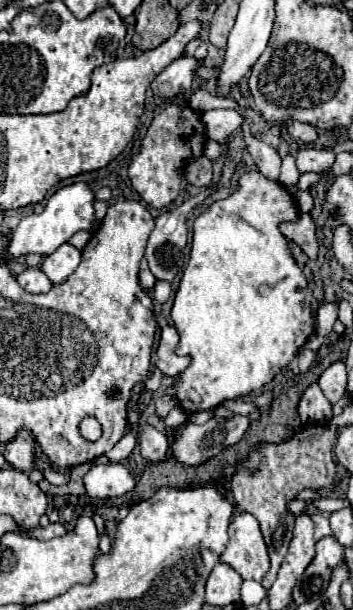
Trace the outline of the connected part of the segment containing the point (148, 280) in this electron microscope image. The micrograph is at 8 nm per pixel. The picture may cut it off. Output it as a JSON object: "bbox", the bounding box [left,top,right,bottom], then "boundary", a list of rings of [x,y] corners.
{"bbox":[139,259,155,289],"boundary":[[[143,259],[141,261],[141,273],[139,273],[139,281],[141,281],[141,287],[143,289],[153,289],[153,285],[155,285],[155,275],[149,271],[149,267],[147,267],[147,261]]]}

